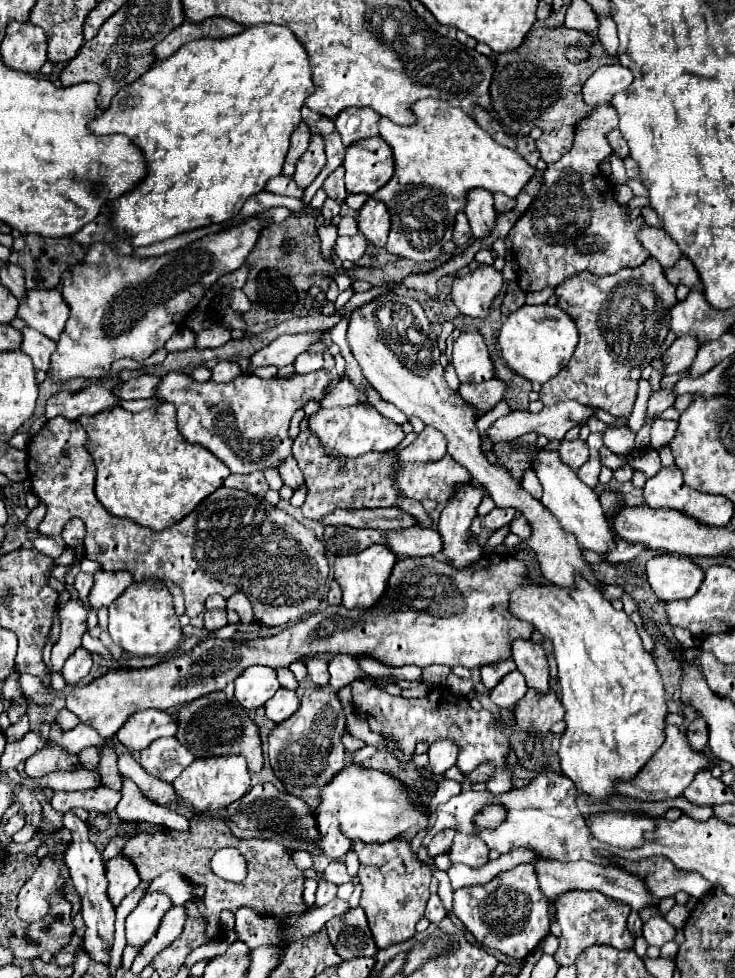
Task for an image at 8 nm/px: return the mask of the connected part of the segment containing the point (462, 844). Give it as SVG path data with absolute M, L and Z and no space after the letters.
M459 833L459 835L455 835L453 845L451 845L447 855L449 855L453 865L463 863L469 867L483 867L489 861L487 853L489 853L489 849L479 837Z

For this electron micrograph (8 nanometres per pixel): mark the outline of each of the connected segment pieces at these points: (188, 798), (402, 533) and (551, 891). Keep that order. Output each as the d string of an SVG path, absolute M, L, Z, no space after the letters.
M233 755L233 757L201 757L195 759L175 781L173 781L175 793L183 799L185 805L191 809L203 813L203 811L213 811L213 809L225 809L229 803L237 801L245 791L251 787L249 771L245 757Z
M407 527L399 531L387 531L387 547L399 557L427 557L441 551L441 537L429 527Z
M537 857L531 863L537 871L537 881L541 891L545 893L545 897L551 901L557 895L571 891L571 889L581 889L581 891L601 891L603 895L607 895L609 899L617 899L627 903L633 911L645 909L649 907L649 891L645 891L645 883L641 883L641 879L629 875L627 871L621 871L619 867L603 867L603 865L595 865L589 861L577 861L577 863L561 863L557 859L549 859L549 857Z

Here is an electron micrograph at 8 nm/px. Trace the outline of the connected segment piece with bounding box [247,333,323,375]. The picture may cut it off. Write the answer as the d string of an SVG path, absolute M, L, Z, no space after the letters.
M307 333L307 335L281 335L277 337L273 343L269 343L267 347L263 347L261 351L257 351L257 355L249 357L249 367L247 367L247 375L253 373L257 367L261 365L275 365L275 367L283 367L295 361L295 357L299 353L303 353L307 349L309 343L319 341L323 335L321 333Z

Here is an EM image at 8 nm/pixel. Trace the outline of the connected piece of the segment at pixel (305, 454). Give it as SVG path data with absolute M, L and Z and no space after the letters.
M301 431L293 441L293 457L297 459L305 485L307 485L307 499L301 507L307 519L321 521L323 515L337 507L387 507L395 505L395 489L387 487L389 483L389 463L381 465L381 459L393 459L395 455L385 453L367 453L357 459L329 459L323 447L319 445L317 437L311 431Z

